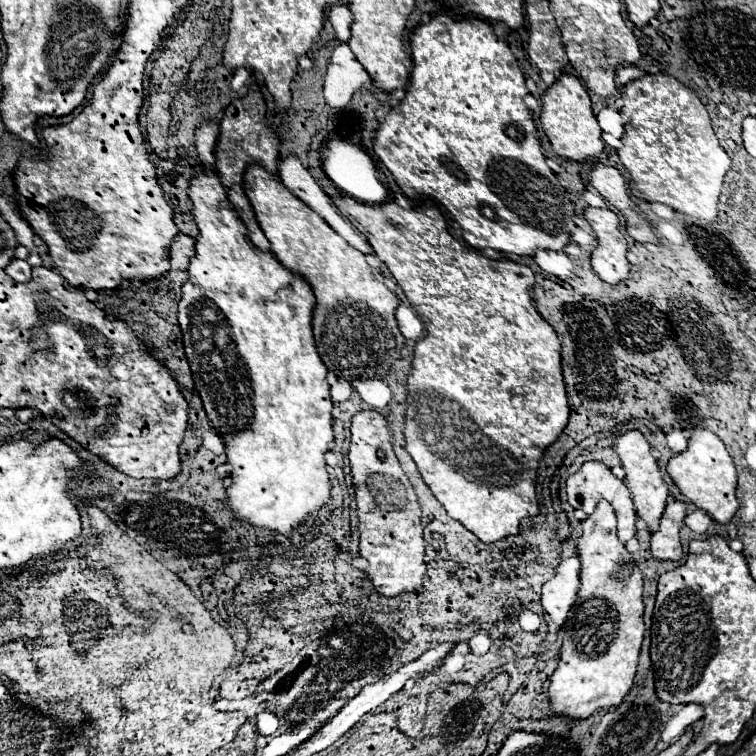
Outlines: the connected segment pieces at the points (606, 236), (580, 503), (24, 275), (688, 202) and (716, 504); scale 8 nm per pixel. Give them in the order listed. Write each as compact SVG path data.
M610 208L584 210L584 218L592 226L598 246L592 250L590 264L594 272L608 284L618 284L630 276L630 262L626 260L628 242L618 230L618 216Z
M588 460L580 466L580 470L572 476L568 476L566 480L566 494L568 494L568 502L572 508L578 508L578 510L584 510L586 514L592 514L598 500L608 500L616 512L616 518L618 518L618 538L622 542L626 542L628 538L632 538L636 534L636 508L634 508L634 502L630 498L630 490L626 488L626 484L616 478L610 468L598 460Z
M12 260L12 264L8 264L8 268L4 268L4 272L14 278L16 282L28 282L30 280L30 264L26 260Z
M646 74L624 86L620 114L626 132L622 136L622 148L618 150L618 156L632 176L630 192L646 202L662 202L676 212L714 222L718 218L718 196L722 192L722 182L732 162L720 146L712 130L708 110L696 92L686 88L670 74Z
M700 426L692 428L692 434L688 438L688 448L680 454L674 454L668 460L668 474L676 482L680 492L716 522L722 522L722 524L730 522L730 518L738 510L736 470L734 470L732 458L726 446L722 444L722 440L710 430L704 430Z

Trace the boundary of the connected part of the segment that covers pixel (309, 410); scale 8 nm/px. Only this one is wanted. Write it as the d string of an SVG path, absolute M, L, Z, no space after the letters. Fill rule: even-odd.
M200 168L196 172L196 178L190 182L188 196L194 204L192 214L194 214L194 220L198 224L200 236L196 238L196 256L188 264L188 282L182 284L182 298L178 302L178 322L180 322L180 328L182 328L184 354L186 354L186 360L190 364L190 370L192 370L194 388L196 388L200 400L202 400L202 408L206 412L206 418L210 420L210 426L224 440L226 464L230 466L230 472L228 472L230 486L226 486L224 502L226 502L230 514L234 516L234 520L238 520L240 524L248 522L252 528L268 528L272 532L292 536L298 526L302 526L312 514L316 514L330 500L330 478L328 478L328 472L326 472L324 454L334 440L332 398L330 398L330 386L326 382L326 366L322 364L318 350L314 346L314 338L312 338L310 322L312 322L312 310L314 310L314 294L312 294L308 282L304 282L304 278L300 278L298 274L292 274L290 270L282 268L280 262L270 252L260 252L258 248L252 246L252 242L246 236L246 226L234 214L234 210L232 210L232 206L226 198L226 192L224 192L224 188L222 188L214 170Z

